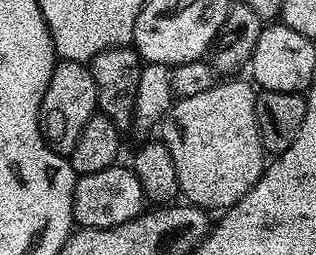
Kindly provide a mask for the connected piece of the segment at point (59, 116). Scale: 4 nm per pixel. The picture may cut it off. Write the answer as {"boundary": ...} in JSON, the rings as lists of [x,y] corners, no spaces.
{"boundary":[[[59,59],[48,82],[48,90],[44,90],[38,115],[38,125],[42,127],[42,136],[50,149],[59,154],[70,153],[78,144],[84,126],[88,126],[98,111],[98,87],[89,67],[81,60]]]}

